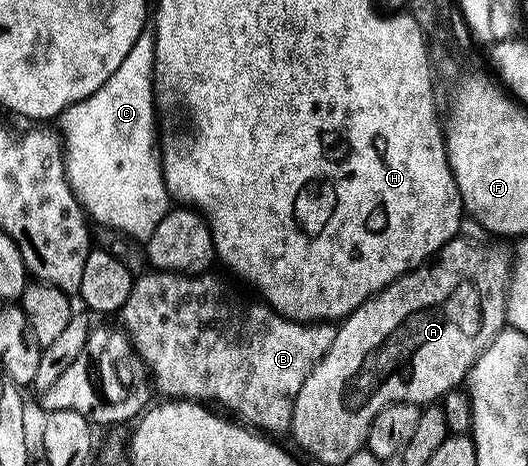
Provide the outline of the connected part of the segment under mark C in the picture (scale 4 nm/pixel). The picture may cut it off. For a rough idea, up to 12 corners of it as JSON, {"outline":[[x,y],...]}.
{"outline":[[155,33],[57,120],[98,226],[140,241],[169,210]]}

